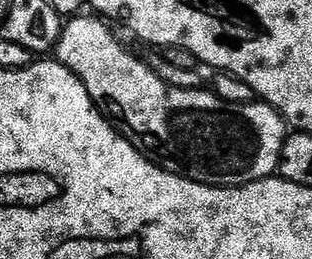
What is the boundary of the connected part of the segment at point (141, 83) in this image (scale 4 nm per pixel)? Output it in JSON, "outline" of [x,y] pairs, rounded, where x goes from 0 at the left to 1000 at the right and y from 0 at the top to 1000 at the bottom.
{"outline":[[[272,62],[218,69],[199,93],[196,143],[176,193],[179,232],[224,266],[253,305],[253,320],[266,320],[266,336],[279,336],[279,367],[292,367],[292,382],[362,494],[481,622],[542,668],[567,668],[615,699],[724,722],[837,699],[846,683],[878,680],[891,664],[920,486],[885,421],[872,421],[833,382],[792,398],[728,398],[657,336],[577,344],[538,328],[519,297],[503,293],[474,232],[449,236],[433,208],[413,205],[410,181],[346,112],[353,100],[321,62]]]}

